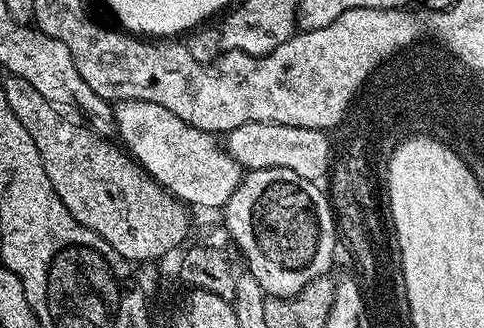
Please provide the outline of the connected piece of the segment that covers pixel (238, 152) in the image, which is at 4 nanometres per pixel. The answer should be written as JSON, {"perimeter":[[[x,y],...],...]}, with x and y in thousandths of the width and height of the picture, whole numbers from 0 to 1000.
{"perimeter":[[[504,375],[473,405],[463,430],[467,466],[500,503],[502,518],[593,515],[612,521],[628,546],[657,558],[686,512],[682,430],[661,393],[622,393],[601,381],[556,381],[554,375]]]}

